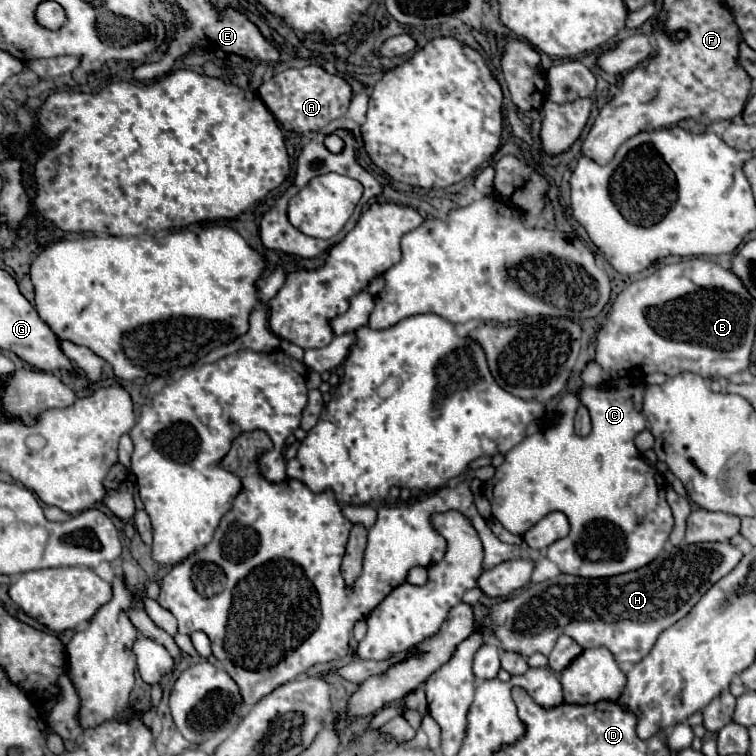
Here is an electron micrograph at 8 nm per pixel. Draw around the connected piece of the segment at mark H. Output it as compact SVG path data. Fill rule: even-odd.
M729 541L697 543L697 545L683 543L681 547L671 547L663 551L647 567L641 567L631 573L623 573L623 575L615 575L607 579L583 579L575 575L559 575L551 581L529 585L525 591L517 593L515 597L503 599L497 605L493 605L491 607L491 635L503 643L505 651L513 651L523 657L531 657L533 653L549 655L555 641L561 635L569 635L583 649L607 647L615 655L617 663L621 661L637 663L651 651L653 643L667 627L671 627L681 617L685 617L713 583L717 583L721 577L725 577L737 567L741 557L743 553Z

